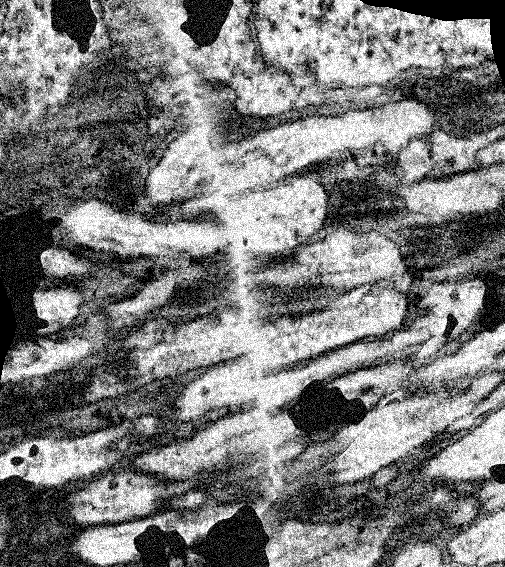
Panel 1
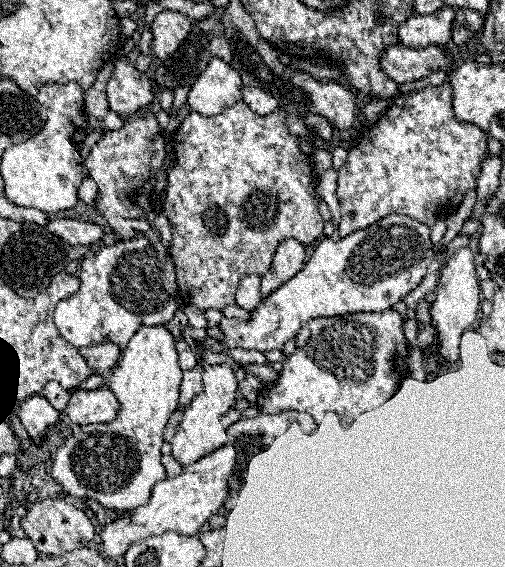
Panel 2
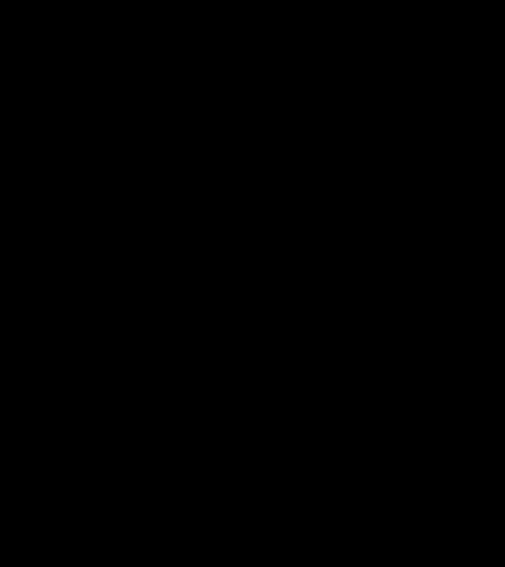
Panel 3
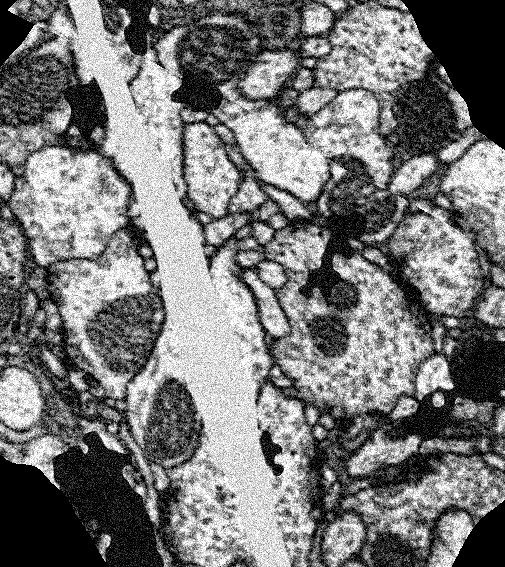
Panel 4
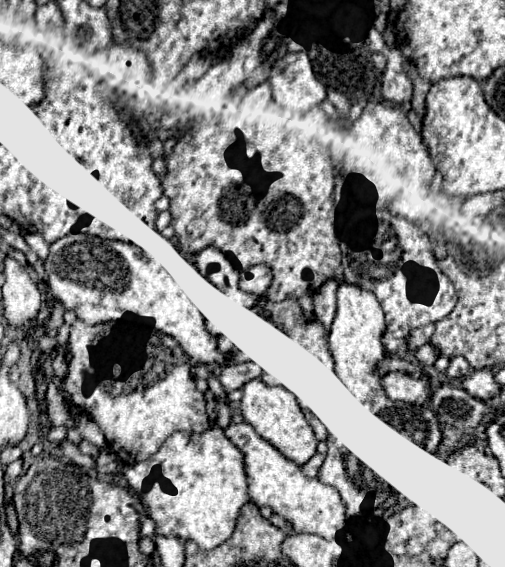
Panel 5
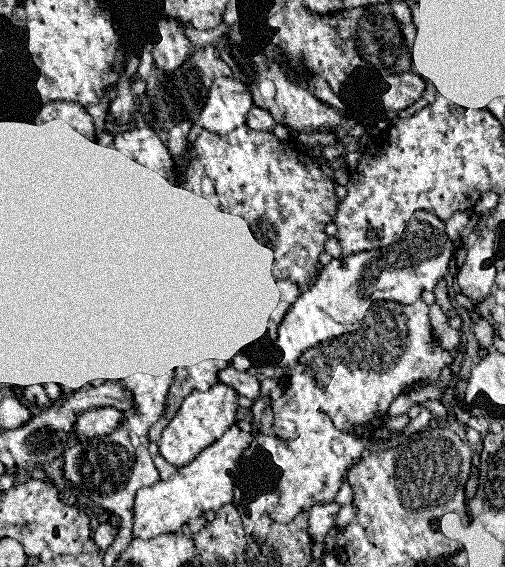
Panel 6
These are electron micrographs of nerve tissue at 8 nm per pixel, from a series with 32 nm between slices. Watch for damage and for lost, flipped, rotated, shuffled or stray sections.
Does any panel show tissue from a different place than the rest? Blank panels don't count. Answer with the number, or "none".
1

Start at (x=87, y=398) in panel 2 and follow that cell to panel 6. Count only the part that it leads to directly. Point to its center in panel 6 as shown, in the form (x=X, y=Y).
(x=101, y=422)

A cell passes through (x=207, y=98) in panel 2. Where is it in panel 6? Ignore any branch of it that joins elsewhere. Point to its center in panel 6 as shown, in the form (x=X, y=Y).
(x=230, y=104)

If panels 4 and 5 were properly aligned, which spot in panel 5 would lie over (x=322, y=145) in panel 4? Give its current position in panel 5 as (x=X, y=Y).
(x=391, y=297)

